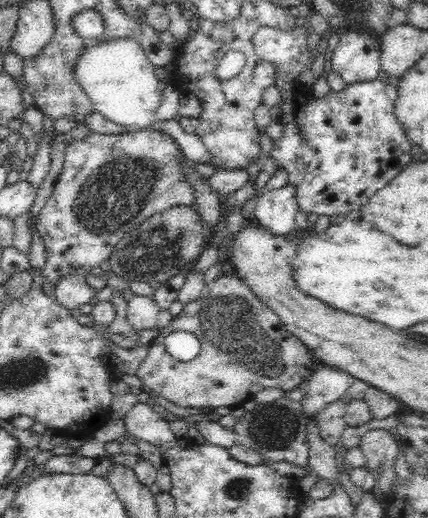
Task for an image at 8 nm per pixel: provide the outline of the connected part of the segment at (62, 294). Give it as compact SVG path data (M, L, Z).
M66 274L60 276L54 286L54 298L66 309L79 309L89 304L95 296L93 288L85 281L82 274Z

